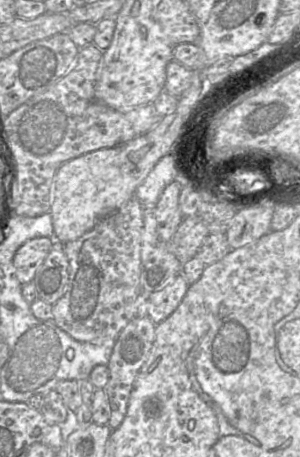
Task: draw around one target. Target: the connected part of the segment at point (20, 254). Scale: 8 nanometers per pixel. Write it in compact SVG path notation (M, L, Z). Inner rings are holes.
M36 237L26 241L18 248L13 264L21 284L33 281L38 268L49 254L54 240L53 237Z

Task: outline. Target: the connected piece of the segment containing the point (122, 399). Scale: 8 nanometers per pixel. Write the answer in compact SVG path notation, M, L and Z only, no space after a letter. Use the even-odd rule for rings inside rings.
M135 317L120 331L115 340L115 344L107 364L109 379L105 387L103 387L103 390L108 396L110 405L110 417L107 425L112 430L118 428L125 417L133 383L152 347L155 338L155 327L156 325L149 317Z

